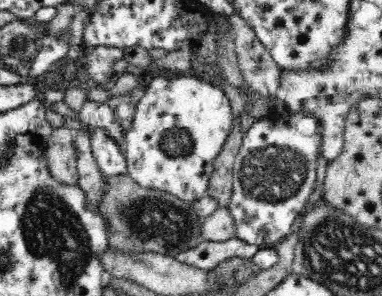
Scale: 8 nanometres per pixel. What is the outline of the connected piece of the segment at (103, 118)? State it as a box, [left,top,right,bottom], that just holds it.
[78,98,125,148]

